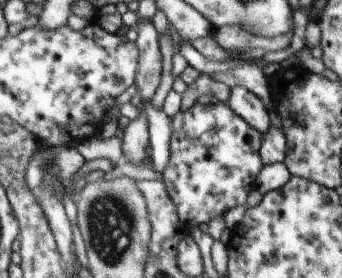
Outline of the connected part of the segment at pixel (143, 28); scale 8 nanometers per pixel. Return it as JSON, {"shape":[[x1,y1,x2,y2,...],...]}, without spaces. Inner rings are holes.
{"shape":[[141,18,135,29,138,37,134,43,139,49,139,62,134,84,142,101,150,102,162,77,162,54,158,46,159,33,152,21]]}

